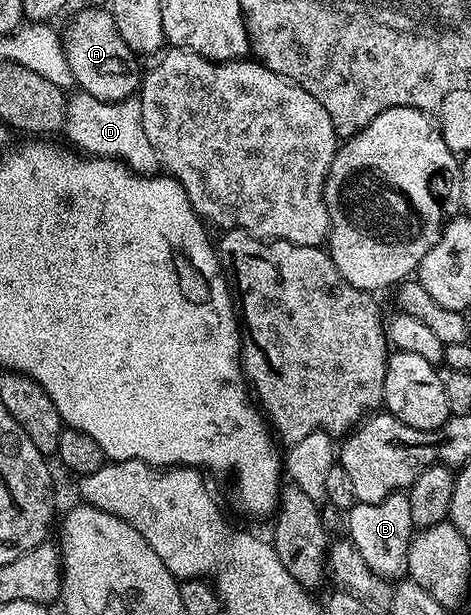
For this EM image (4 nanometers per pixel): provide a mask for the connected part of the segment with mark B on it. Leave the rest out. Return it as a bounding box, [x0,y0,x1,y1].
[348,492,414,583]

